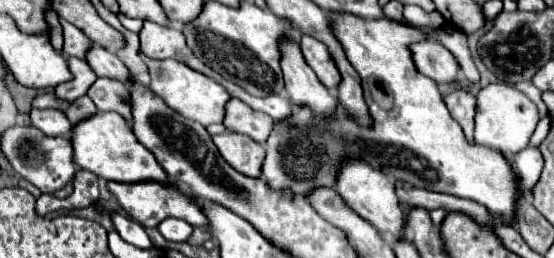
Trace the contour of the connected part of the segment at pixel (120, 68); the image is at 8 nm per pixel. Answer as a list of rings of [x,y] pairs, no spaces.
[[[96,44],[86,50],[86,62],[96,72],[96,76],[118,78],[124,84],[130,84],[130,80],[132,80],[128,68],[122,64],[122,60],[114,52],[106,52],[106,48],[98,48]]]

